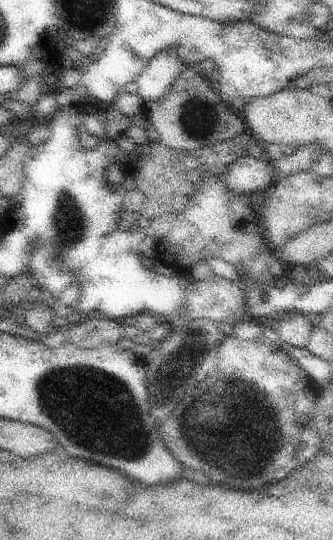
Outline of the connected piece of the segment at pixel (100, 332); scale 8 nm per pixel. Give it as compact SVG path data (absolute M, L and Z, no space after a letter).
M88 318L78 325L72 325L66 334L74 345L91 350L104 344L118 345L125 337L125 326L112 318Z

